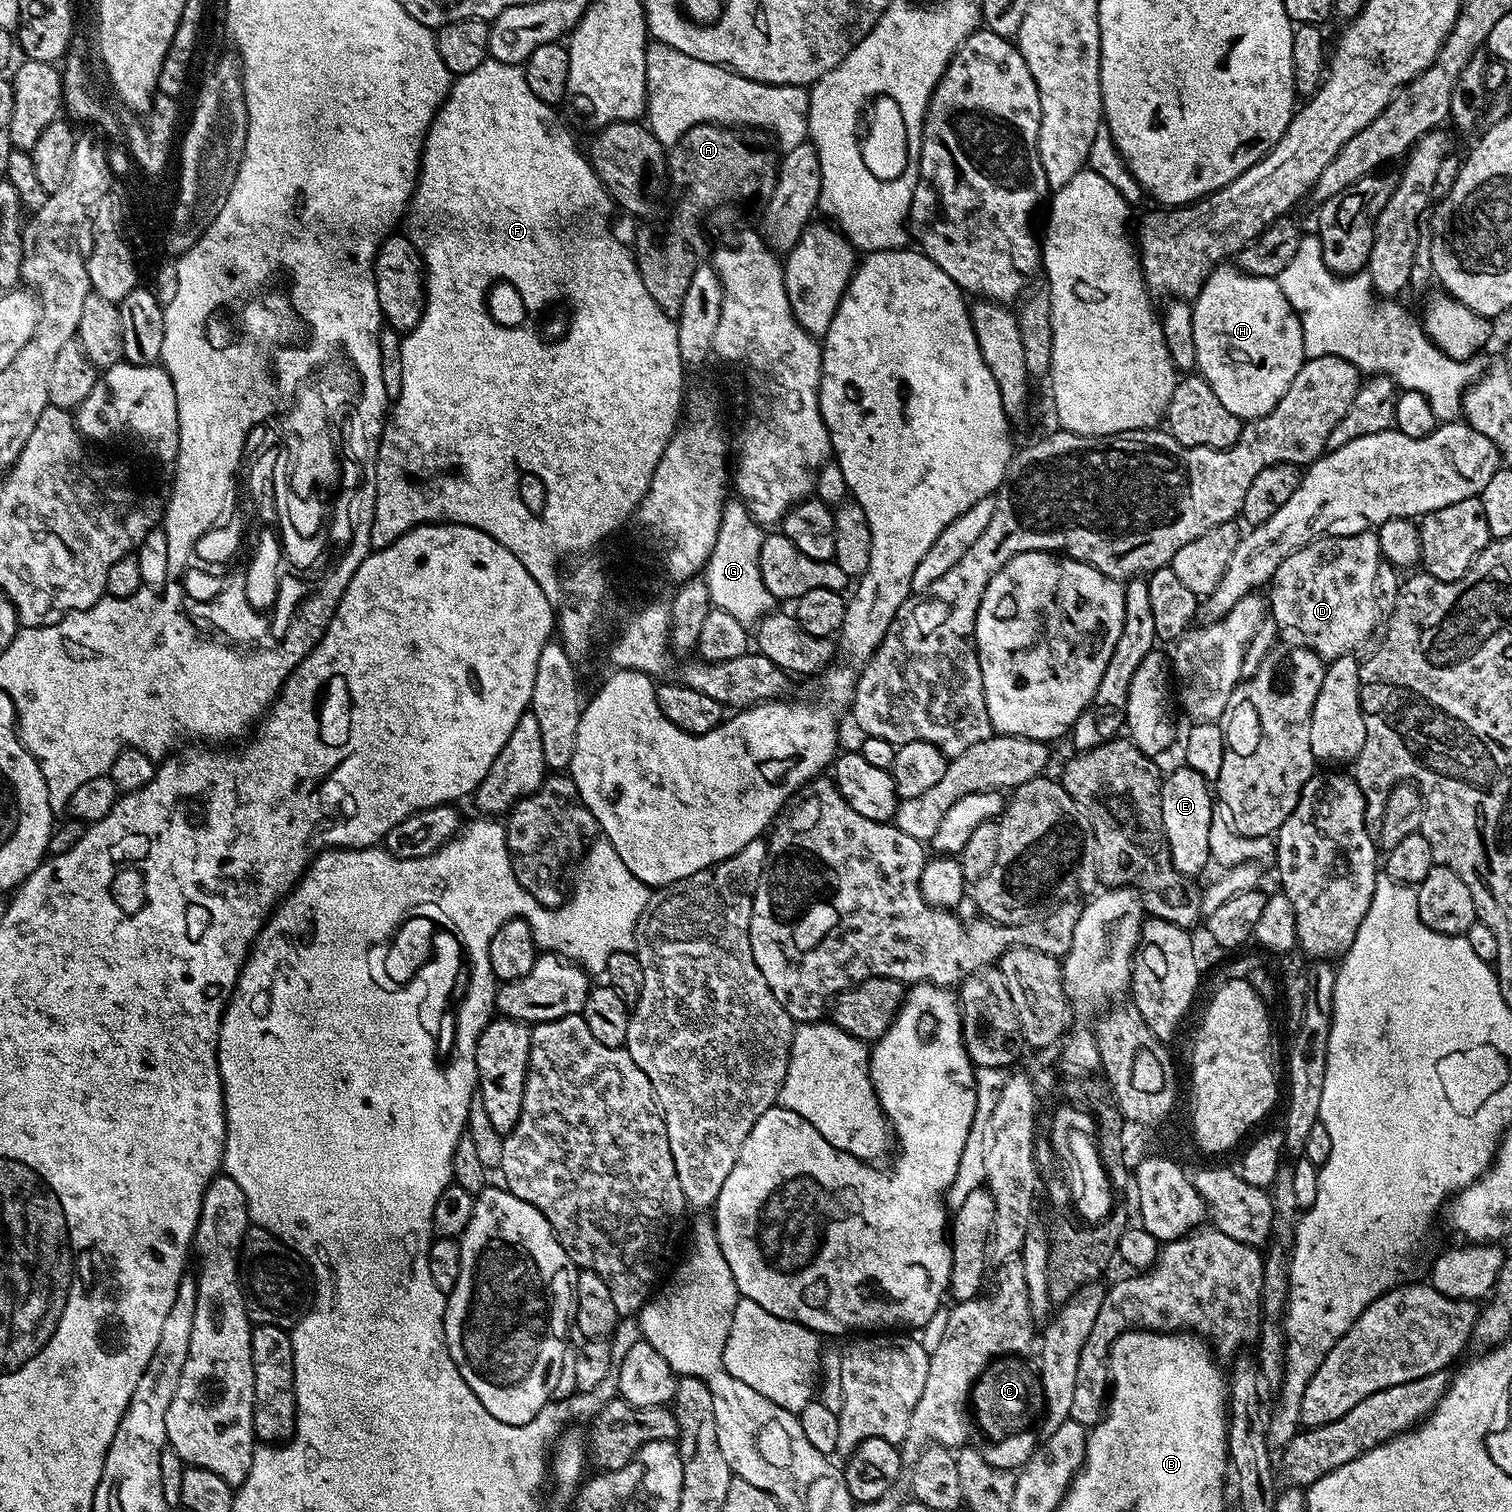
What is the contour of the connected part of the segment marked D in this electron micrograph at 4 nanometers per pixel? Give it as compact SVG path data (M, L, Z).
M1352 532L1349 536L1332 536L1336 534L1325 534L1318 540L1312 540L1306 546L1302 546L1302 550L1298 550L1294 554L1290 554L1290 558L1286 558L1286 562L1282 562L1282 566L1278 566L1278 570L1272 576L1270 581L1270 589L1272 593L1267 593L1266 600L1270 605L1271 619L1276 621L1277 629L1288 632L1293 632L1297 636L1299 643L1305 648L1310 648L1312 651L1320 655L1321 660L1325 662L1338 659L1340 655L1355 653L1357 649L1363 645L1371 632L1377 631L1378 617L1376 615L1376 579L1378 578L1378 566L1382 563L1380 553L1379 538L1377 533L1371 532Z

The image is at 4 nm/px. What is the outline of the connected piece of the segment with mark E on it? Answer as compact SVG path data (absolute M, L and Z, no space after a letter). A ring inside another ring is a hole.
M1179 766L1167 773L1160 786L1160 805L1162 806L1162 826L1168 839L1168 849L1172 855L1172 864L1186 878L1193 878L1210 864L1210 822L1214 792L1209 781L1198 774L1198 770Z

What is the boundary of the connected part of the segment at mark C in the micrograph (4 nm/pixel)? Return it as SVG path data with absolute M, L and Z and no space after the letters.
M999 1357L984 1368L982 1374L972 1385L970 1410L977 1429L985 1435L984 1438L1000 1441L1010 1434L1025 1431L1029 1427L1030 1414L1034 1410L1034 1394L1036 1395L1036 1378L1029 1368L1017 1357Z

